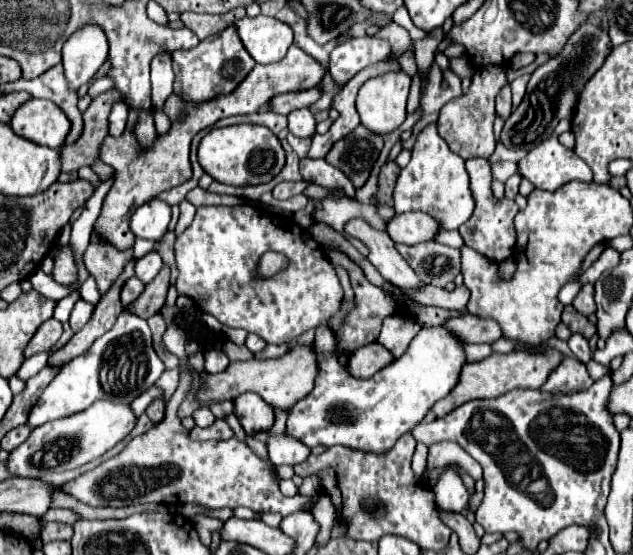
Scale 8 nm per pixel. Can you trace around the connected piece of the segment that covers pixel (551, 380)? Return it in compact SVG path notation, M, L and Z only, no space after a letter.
M564 358L562 364L548 376L546 384L540 388L544 392L562 392L562 394L572 394L578 390L586 390L594 384L594 380L588 376L588 370L580 360L576 358Z

